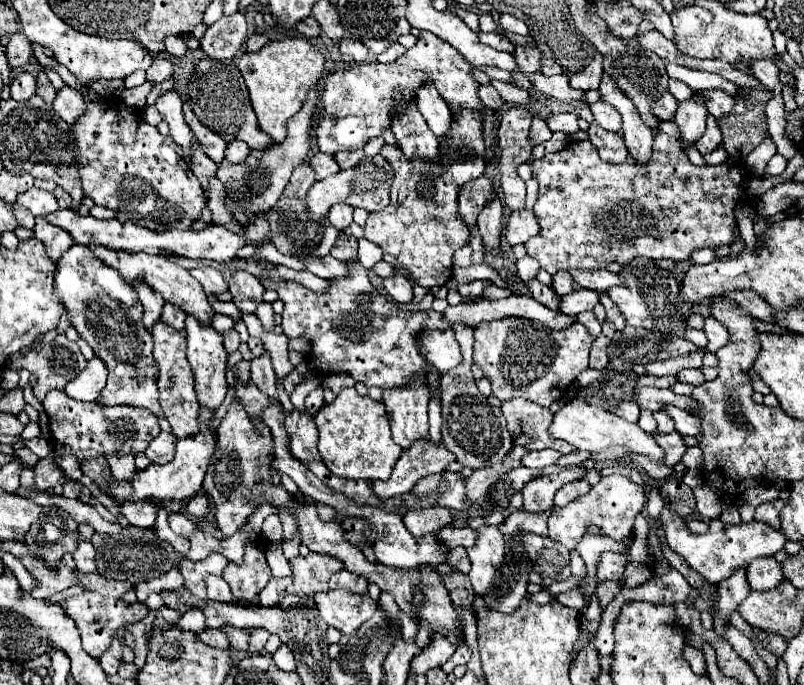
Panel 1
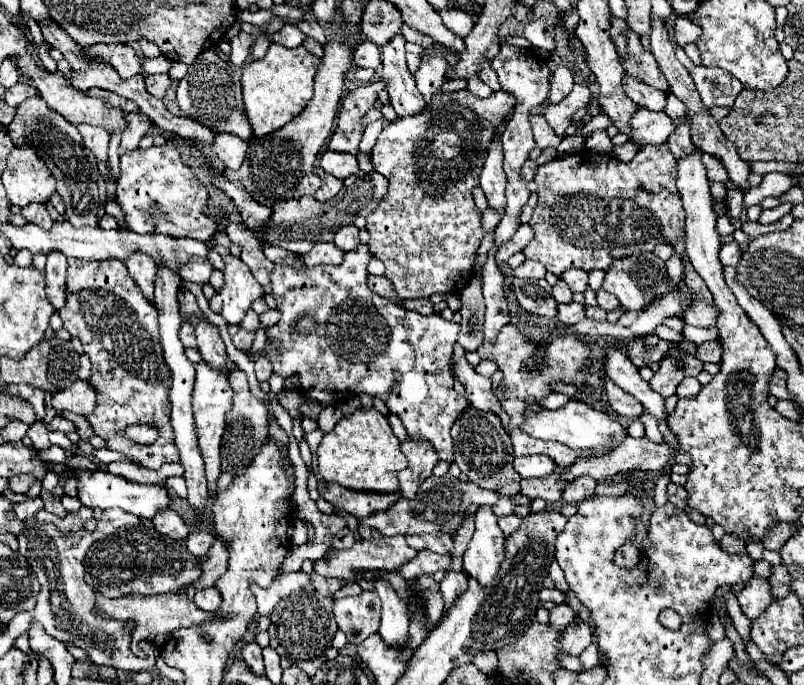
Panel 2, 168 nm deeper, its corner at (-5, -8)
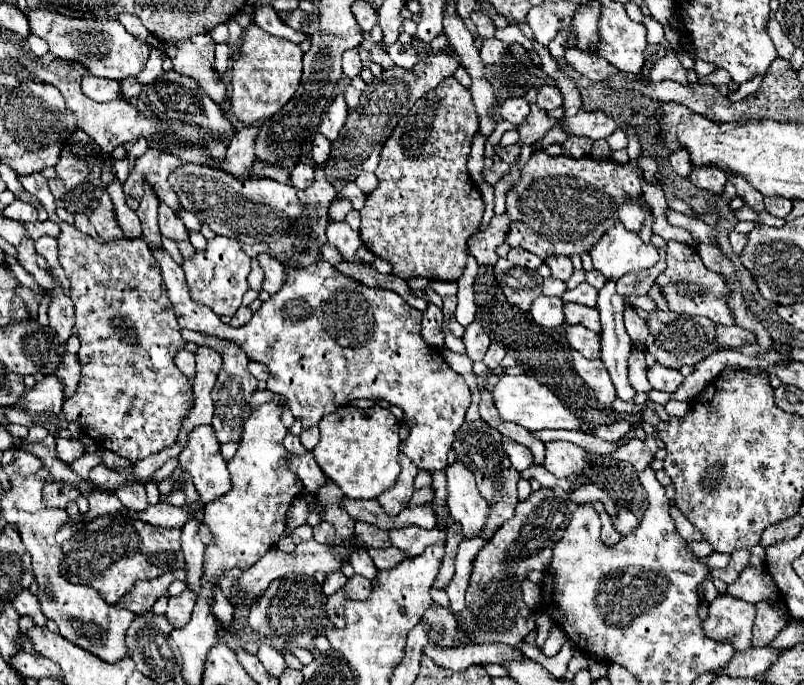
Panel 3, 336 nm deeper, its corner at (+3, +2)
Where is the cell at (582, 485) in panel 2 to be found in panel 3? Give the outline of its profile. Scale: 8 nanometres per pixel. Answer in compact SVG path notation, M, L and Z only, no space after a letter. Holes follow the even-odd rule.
M549 441L545 443L545 447L547 447L545 469L559 479L583 473L583 469L589 465L589 453L583 451L579 445L567 441Z

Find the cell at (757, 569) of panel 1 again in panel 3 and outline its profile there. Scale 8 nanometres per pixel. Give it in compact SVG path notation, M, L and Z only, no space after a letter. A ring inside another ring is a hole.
M717 595L709 605L709 617L703 621L703 631L711 639L727 639L737 651L749 651L751 627L755 619L755 603L735 599L733 595Z

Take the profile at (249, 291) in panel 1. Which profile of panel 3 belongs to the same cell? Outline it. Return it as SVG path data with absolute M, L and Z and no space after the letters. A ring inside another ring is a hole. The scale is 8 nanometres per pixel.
M215 237L207 243L207 251L197 251L193 259L185 259L183 271L187 275L187 285L191 289L191 299L197 303L203 303L211 307L219 317L221 315L233 315L239 305L241 297L245 295L247 287L247 275L251 271L251 257L241 251L239 243L233 237Z

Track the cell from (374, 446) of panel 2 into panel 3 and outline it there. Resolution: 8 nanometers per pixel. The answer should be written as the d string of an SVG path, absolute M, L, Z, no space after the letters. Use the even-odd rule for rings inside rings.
M341 407L319 421L319 431L321 439L313 449L315 461L325 471L325 475L339 485L345 497L375 499L395 483L401 471L401 465L397 461L401 439L399 421L387 409Z

